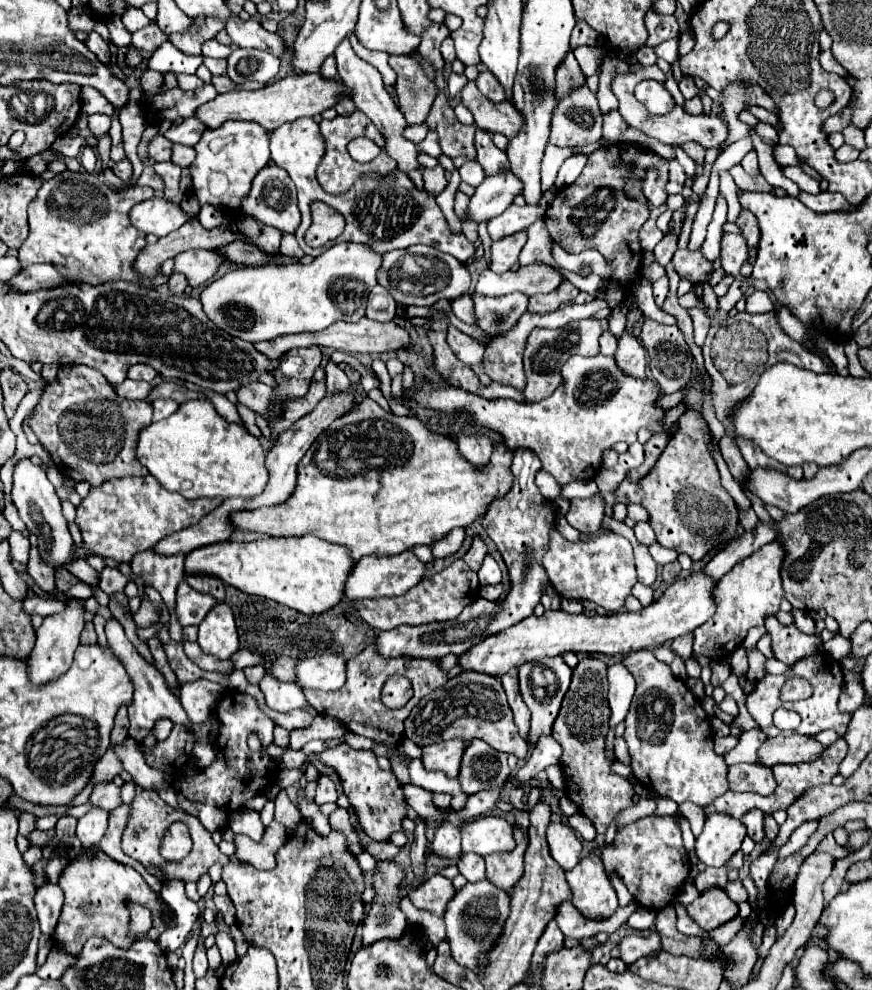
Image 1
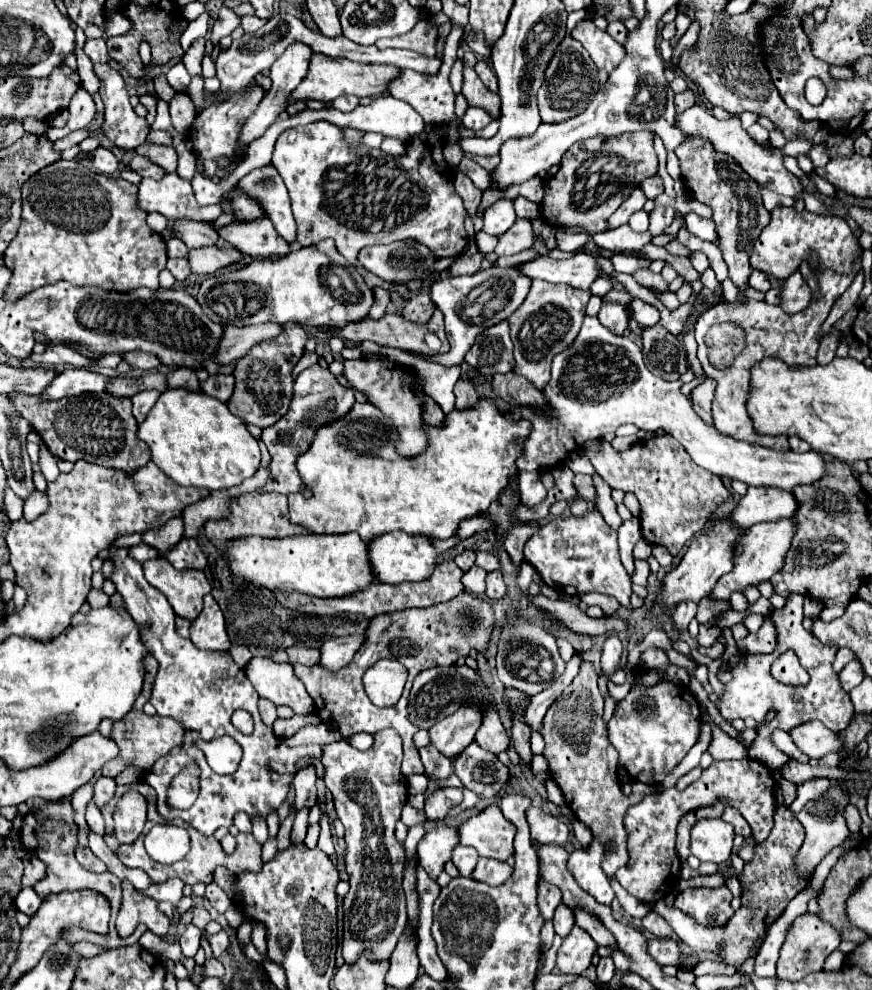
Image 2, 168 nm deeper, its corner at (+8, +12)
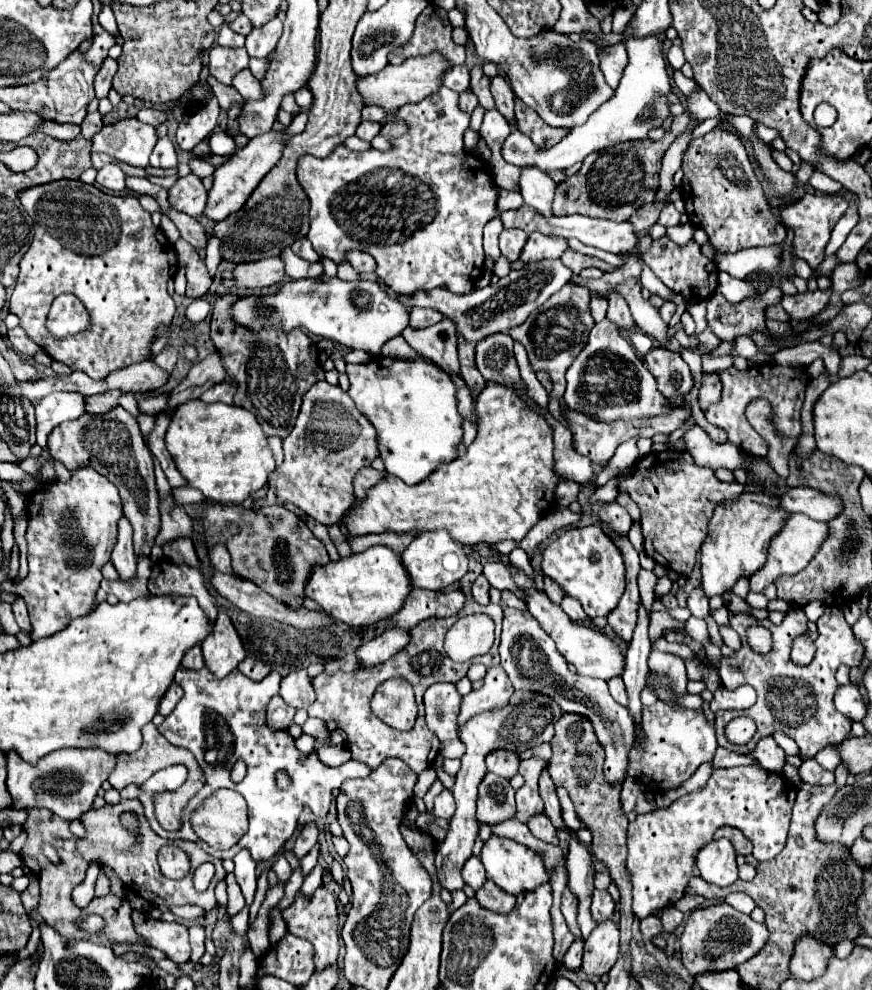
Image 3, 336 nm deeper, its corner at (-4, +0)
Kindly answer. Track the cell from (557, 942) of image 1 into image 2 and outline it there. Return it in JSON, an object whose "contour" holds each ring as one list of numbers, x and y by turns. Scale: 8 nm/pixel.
{"contour":[[547,920,545,926,543,926,543,930,541,930,541,946,543,946,543,950,549,950,549,948,551,948,551,944,553,944,553,936,555,936,553,922]]}

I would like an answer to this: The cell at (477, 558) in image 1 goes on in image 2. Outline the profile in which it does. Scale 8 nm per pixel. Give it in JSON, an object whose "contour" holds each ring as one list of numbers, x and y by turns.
{"contour":[[465,550,463,554,455,556,455,562,457,562,457,566,459,566,463,572,467,572,467,570,475,564,475,552,473,552,473,550]]}

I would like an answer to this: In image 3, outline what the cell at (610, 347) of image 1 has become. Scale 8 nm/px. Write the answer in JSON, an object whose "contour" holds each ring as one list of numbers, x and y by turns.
{"contour":[[591,294,591,314,593,314,595,322,601,322,605,318,605,314,607,314,607,300,597,298,597,296]]}

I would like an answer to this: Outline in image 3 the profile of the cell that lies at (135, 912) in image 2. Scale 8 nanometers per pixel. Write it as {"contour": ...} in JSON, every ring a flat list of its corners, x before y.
{"contour":[[137,910,131,914,131,918,137,934,141,934,149,942,149,946,163,950,177,964,189,960,191,946,187,926,177,922,157,922,155,918]]}

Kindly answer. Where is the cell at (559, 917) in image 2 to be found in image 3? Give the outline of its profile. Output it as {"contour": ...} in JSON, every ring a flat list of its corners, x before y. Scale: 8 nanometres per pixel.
{"contour":[[575,938,575,942,569,946,567,954,561,960,561,966,567,970,577,970,581,966,581,956,583,956,583,938]]}

